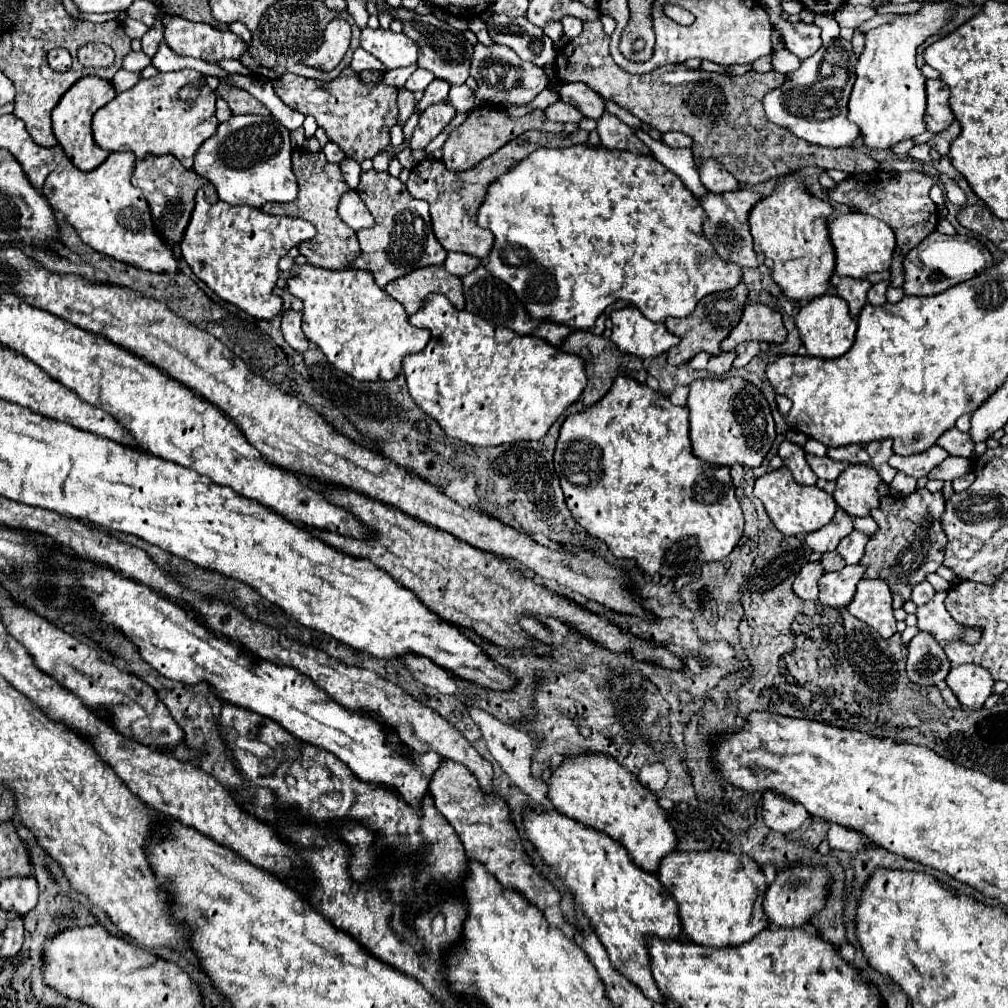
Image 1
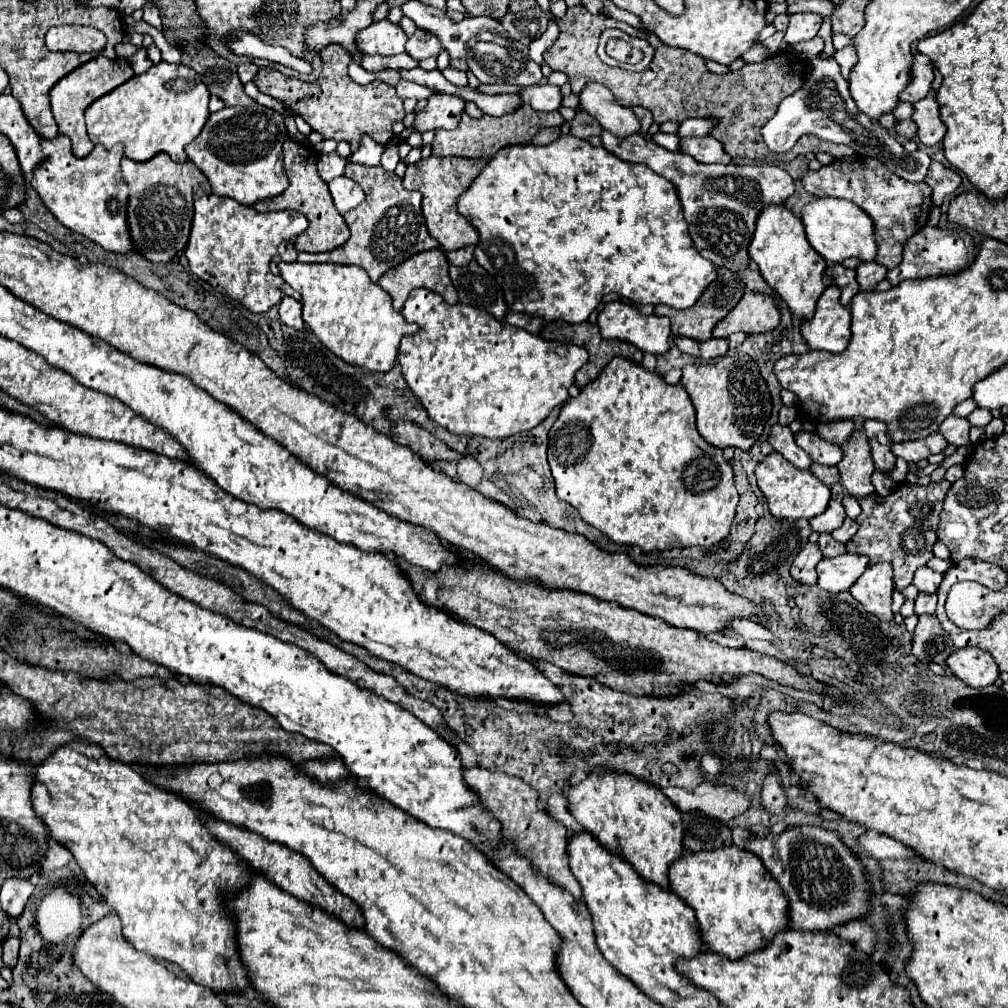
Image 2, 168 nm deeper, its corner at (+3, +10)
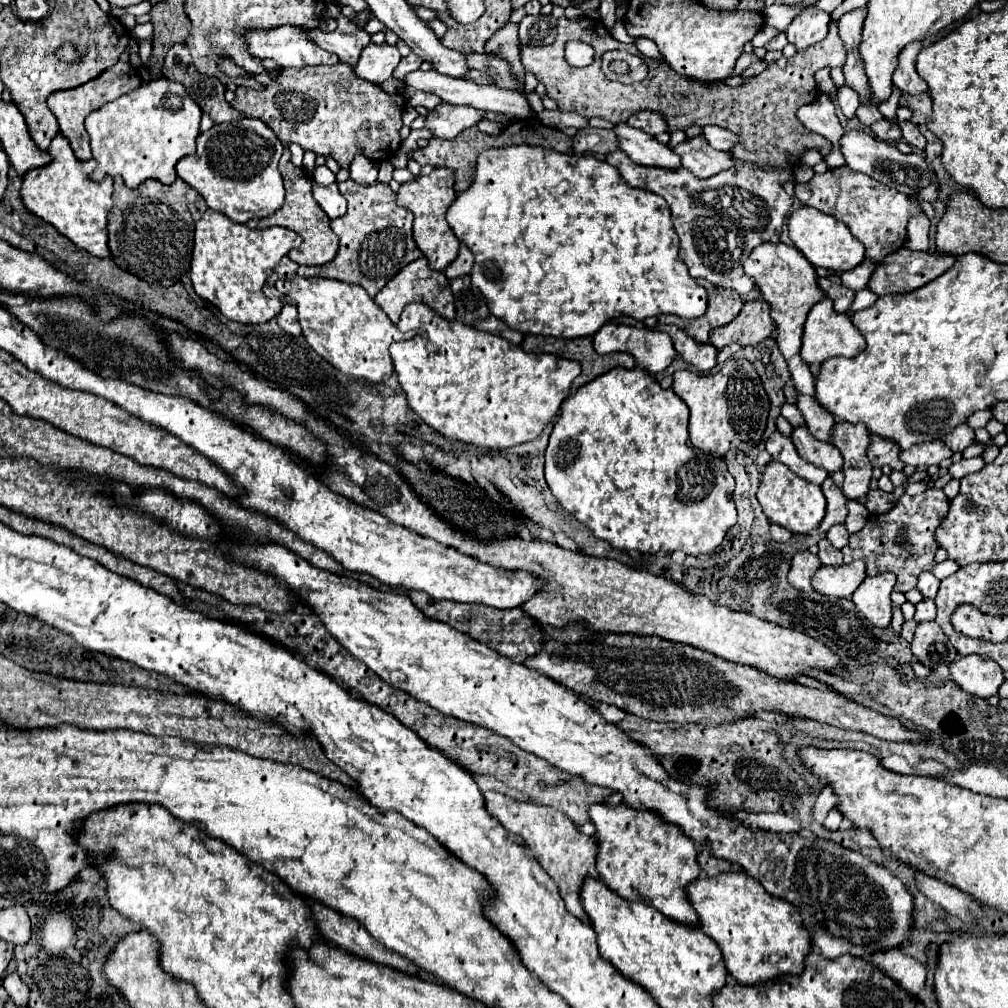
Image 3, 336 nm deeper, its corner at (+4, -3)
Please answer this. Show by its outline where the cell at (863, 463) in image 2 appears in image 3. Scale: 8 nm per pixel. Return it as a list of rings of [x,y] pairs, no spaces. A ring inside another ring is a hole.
[[[838,422],[834,426],[834,446],[844,456],[844,486],[842,492],[848,500],[864,500],[872,480],[872,464],[866,458],[870,436],[864,424]]]

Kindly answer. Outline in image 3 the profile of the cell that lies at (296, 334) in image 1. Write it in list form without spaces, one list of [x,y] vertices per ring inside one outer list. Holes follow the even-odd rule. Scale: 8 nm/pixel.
[[[286,304],[282,308],[282,314],[276,318],[280,328],[290,334],[290,336],[300,336],[302,330],[300,330],[300,324],[298,324],[298,310],[292,306],[292,304]]]

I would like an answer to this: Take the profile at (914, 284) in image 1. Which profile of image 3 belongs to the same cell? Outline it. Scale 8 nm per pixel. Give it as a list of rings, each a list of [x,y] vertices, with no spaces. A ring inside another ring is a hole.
[[[900,248],[898,252],[890,254],[884,260],[886,264],[884,262],[878,264],[868,288],[878,296],[910,292],[910,290],[916,290],[916,288],[928,284],[930,280],[934,280],[936,274],[940,274],[940,270],[944,270],[944,266],[948,266],[948,258],[944,258],[944,262],[936,262],[936,266],[932,266],[932,270],[924,270],[924,274],[910,272],[904,264],[904,258],[912,258],[912,254],[918,254],[918,252]]]

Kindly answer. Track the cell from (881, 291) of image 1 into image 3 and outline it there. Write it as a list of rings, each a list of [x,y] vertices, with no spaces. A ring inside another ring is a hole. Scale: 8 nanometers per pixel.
[[[866,258],[860,266],[856,266],[854,270],[844,272],[840,278],[842,278],[844,286],[848,286],[850,290],[856,292],[856,290],[862,290],[862,288],[868,286],[868,282],[870,282],[874,270],[876,270],[876,262],[872,262],[870,258]]]

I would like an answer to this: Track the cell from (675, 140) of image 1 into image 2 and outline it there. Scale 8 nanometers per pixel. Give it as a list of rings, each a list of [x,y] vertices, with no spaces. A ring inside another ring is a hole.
[[[687,119],[679,127],[679,137],[699,137],[699,135],[709,135],[715,129],[715,119]]]

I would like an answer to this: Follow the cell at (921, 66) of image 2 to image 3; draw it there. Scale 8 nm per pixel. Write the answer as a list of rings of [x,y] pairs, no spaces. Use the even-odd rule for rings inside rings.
[[[914,42],[914,44],[908,44],[902,54],[898,56],[898,66],[894,70],[894,84],[896,88],[902,92],[902,94],[922,94],[928,90],[926,82],[920,78],[920,74],[916,72],[914,68],[914,62],[916,62],[916,54],[920,52],[922,44],[920,42]]]

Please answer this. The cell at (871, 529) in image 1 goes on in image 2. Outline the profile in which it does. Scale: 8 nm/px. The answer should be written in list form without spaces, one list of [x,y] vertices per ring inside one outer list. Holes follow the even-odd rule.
[[[845,495],[843,497],[843,507],[847,511],[847,515],[851,519],[857,519],[857,515],[861,513],[861,507],[859,507],[859,499],[857,497],[851,497],[851,495]]]

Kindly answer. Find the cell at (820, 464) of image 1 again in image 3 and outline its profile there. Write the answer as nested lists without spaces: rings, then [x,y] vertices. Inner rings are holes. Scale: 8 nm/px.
[[[800,426],[792,432],[792,442],[798,450],[798,454],[806,460],[812,462],[814,466],[822,466],[826,472],[838,472],[842,470],[842,454],[834,444],[820,442],[812,438],[806,426]]]

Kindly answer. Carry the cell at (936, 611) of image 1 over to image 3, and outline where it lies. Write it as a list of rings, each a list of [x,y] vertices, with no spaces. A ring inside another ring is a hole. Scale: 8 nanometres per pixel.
[[[922,600],[922,602],[916,604],[916,614],[914,614],[916,622],[934,620],[934,618],[936,618],[936,604],[934,604],[934,600]]]

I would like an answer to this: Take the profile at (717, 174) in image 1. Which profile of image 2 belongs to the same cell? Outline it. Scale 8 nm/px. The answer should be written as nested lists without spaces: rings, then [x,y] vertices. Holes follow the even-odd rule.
[[[711,135],[681,139],[681,151],[689,153],[699,163],[731,163],[731,157],[723,151],[723,145]]]

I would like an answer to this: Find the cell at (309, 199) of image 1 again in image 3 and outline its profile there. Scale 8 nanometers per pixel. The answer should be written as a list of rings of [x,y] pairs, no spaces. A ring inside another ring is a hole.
[[[286,148],[282,158],[280,158],[280,174],[284,178],[284,188],[286,188],[286,202],[280,210],[276,210],[274,214],[266,216],[266,218],[256,218],[250,220],[246,226],[248,228],[268,228],[268,226],[284,226],[290,230],[296,230],[304,242],[300,248],[290,250],[290,260],[294,260],[296,264],[304,264],[304,266],[322,266],[326,262],[330,262],[340,246],[340,238],[334,234],[334,230],[330,228],[330,218],[328,214],[324,214],[324,210],[320,208],[320,204],[316,204],[314,196],[312,196],[312,178],[302,170],[296,168],[290,160],[290,150]]]

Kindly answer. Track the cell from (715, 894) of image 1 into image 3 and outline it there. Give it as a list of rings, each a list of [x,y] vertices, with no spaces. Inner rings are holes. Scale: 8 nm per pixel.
[[[724,872],[718,876],[700,876],[692,884],[686,886],[688,902],[698,914],[700,930],[710,936],[724,958],[726,970],[740,982],[740,984],[756,984],[762,980],[770,980],[778,974],[800,974],[804,968],[804,958],[810,952],[810,934],[802,924],[800,912],[790,902],[776,898],[760,886],[752,876],[746,872]]]

